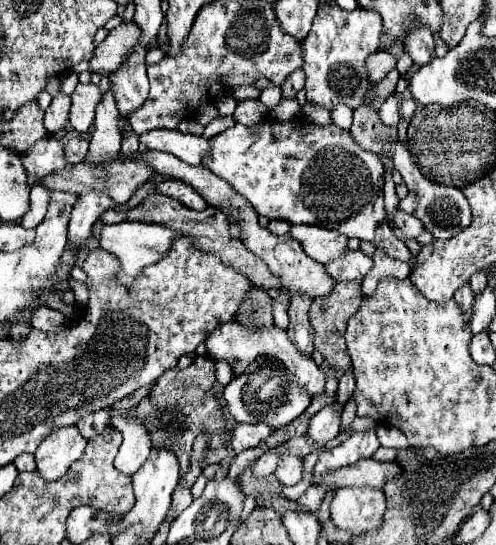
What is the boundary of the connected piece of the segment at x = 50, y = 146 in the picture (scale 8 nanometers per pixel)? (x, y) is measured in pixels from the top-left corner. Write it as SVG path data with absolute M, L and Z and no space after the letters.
M44 137L42 141L34 143L30 153L22 155L22 165L28 173L36 175L36 181L42 181L46 175L54 173L56 169L64 169L68 163L62 157L62 143L54 137Z

